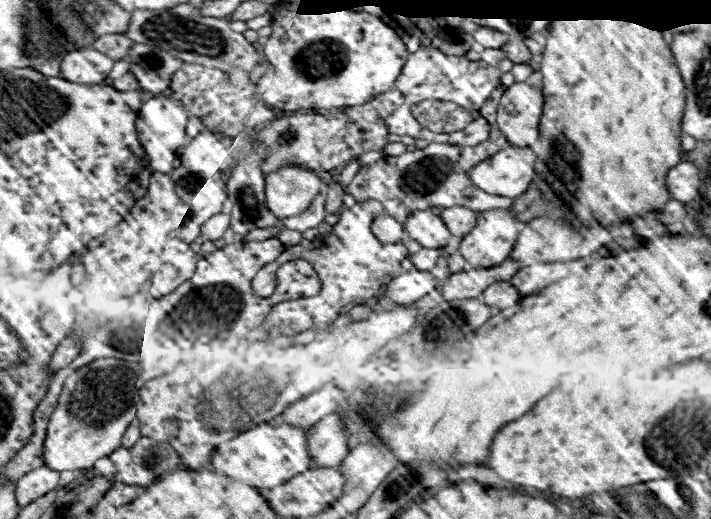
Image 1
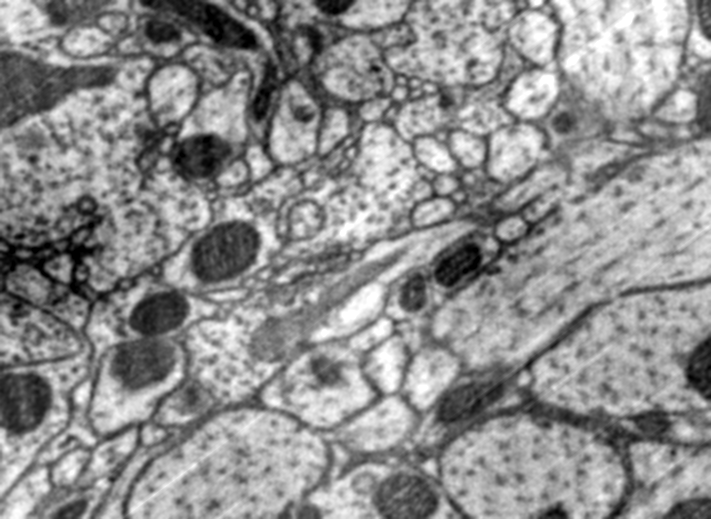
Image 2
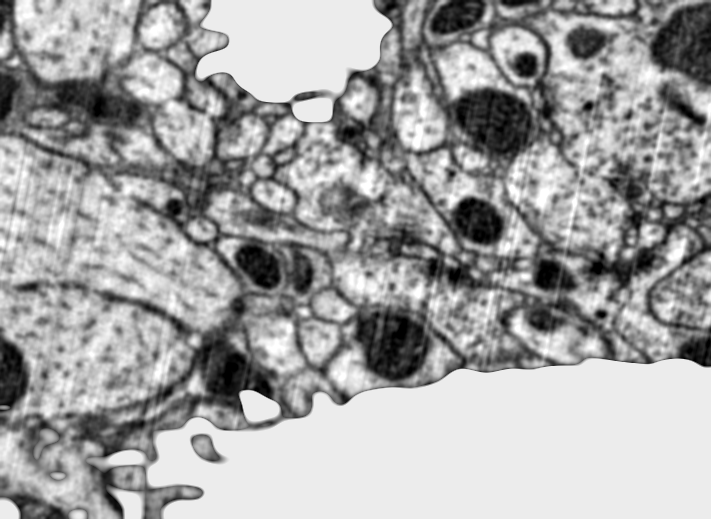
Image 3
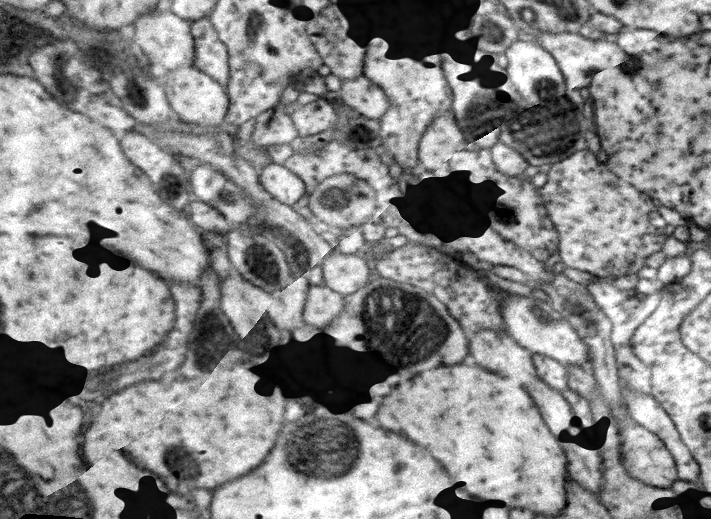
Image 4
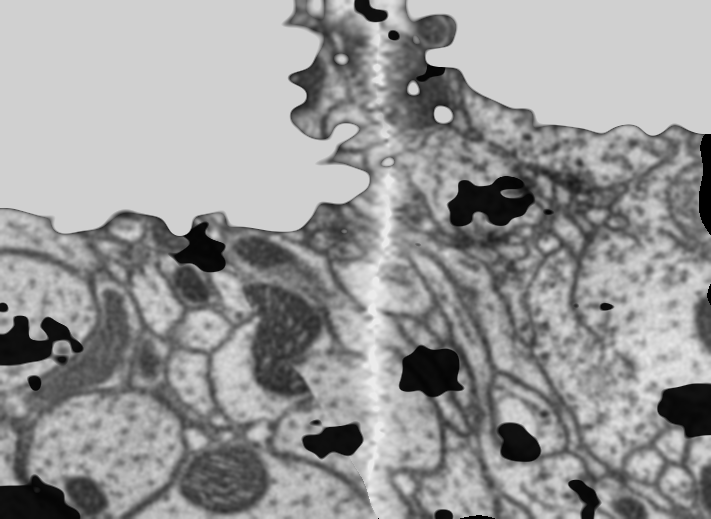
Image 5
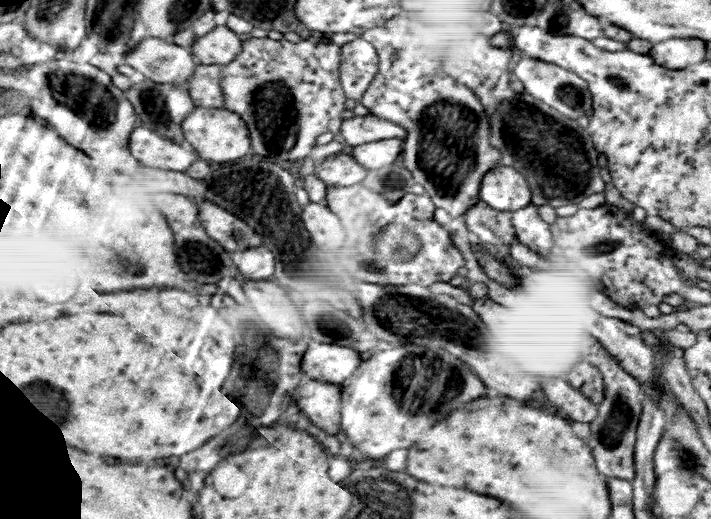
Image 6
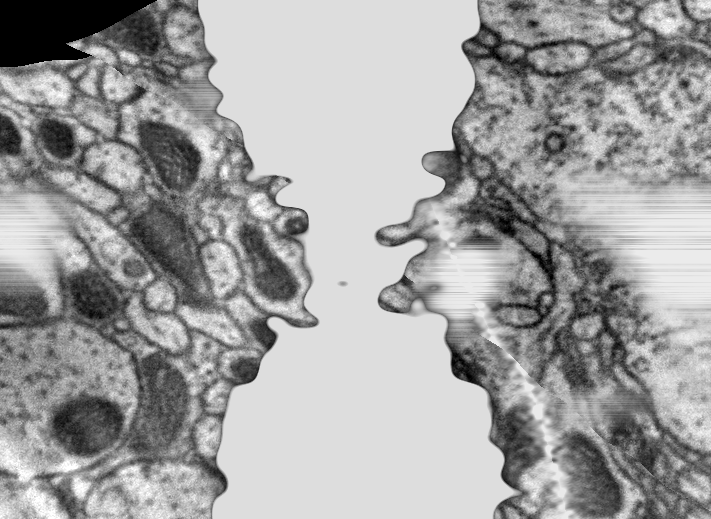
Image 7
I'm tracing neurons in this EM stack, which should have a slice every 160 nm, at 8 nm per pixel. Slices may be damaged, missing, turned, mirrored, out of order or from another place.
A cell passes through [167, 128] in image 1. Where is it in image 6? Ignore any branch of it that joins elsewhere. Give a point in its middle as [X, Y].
[565, 91]

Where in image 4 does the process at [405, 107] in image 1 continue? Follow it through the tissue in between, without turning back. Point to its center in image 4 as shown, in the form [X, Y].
[268, 50]

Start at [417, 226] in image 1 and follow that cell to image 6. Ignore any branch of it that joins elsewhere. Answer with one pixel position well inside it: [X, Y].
[378, 154]

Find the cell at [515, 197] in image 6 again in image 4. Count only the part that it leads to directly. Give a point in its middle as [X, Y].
[442, 148]

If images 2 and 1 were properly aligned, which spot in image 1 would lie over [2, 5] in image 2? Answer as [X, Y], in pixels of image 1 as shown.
[8, 25]

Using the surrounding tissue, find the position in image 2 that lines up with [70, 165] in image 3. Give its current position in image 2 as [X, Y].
[640, 160]

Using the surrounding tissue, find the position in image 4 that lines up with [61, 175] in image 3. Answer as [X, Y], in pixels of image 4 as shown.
[77, 138]

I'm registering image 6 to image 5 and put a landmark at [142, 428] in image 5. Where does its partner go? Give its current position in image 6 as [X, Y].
[313, 487]

